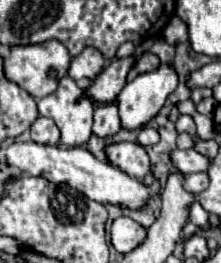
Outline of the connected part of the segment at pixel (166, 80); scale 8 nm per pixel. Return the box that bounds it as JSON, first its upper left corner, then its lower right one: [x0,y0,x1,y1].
[115,63,177,131]

